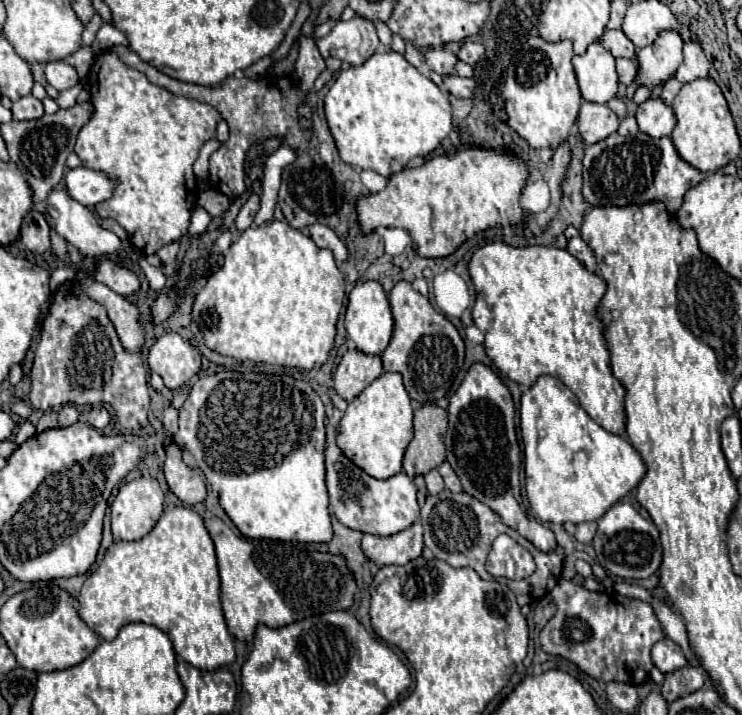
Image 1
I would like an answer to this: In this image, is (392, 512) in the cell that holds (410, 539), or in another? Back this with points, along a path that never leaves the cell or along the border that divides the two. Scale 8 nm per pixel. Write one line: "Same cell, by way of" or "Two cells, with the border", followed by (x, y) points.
Two cells, with the border (363, 534), (383, 537), (393, 536), (398, 534), (398, 532), (402, 532), (402, 530), (410, 529), (410, 526), (419, 521)

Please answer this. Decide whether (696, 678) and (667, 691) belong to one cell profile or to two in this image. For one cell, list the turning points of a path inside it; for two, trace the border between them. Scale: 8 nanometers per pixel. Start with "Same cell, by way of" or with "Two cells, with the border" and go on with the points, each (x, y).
Same cell, by way of (689, 672), (666, 686)

